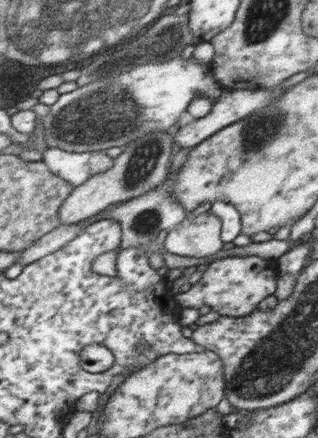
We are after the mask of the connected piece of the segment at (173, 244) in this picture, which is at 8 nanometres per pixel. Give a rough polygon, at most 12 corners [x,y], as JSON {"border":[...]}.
{"border":[[211,209],[165,234],[167,252],[208,258],[223,250],[222,219]]}

